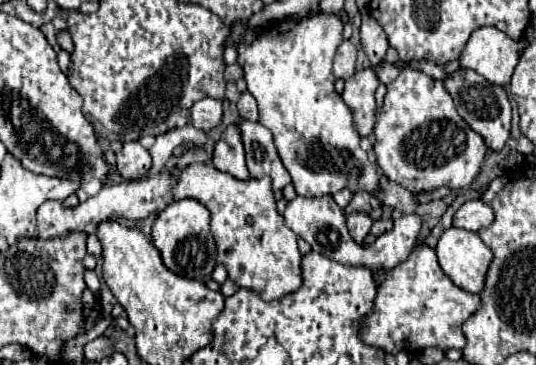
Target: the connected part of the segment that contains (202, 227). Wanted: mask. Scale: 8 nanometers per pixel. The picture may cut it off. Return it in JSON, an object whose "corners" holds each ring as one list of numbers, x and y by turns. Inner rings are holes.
{"corners":[[181,199,169,203,159,217,153,223,151,231,151,241,159,249,163,265,187,279,195,279,205,283,211,277,211,271,215,269,217,263,217,253,215,253,215,241,209,231,209,211,205,205,201,205,195,199]]}

